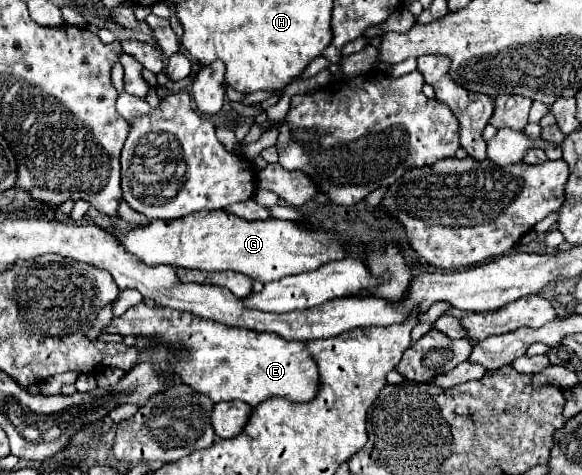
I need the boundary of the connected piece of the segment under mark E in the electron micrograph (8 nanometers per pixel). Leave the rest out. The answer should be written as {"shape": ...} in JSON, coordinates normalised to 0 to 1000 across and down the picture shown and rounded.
{"shape":[[[237,638],[210,667],[196,667],[182,688],[182,701],[247,705],[275,722],[299,722],[306,739],[320,726],[330,739],[326,756],[316,760],[302,752],[296,785],[309,794],[313,806],[357,832],[371,848],[409,840],[440,857],[464,836],[491,836],[505,848],[529,848],[546,827],[546,768],[529,743],[529,722],[491,718],[474,701],[392,688],[302,651],[261,651],[251,638]]]}

